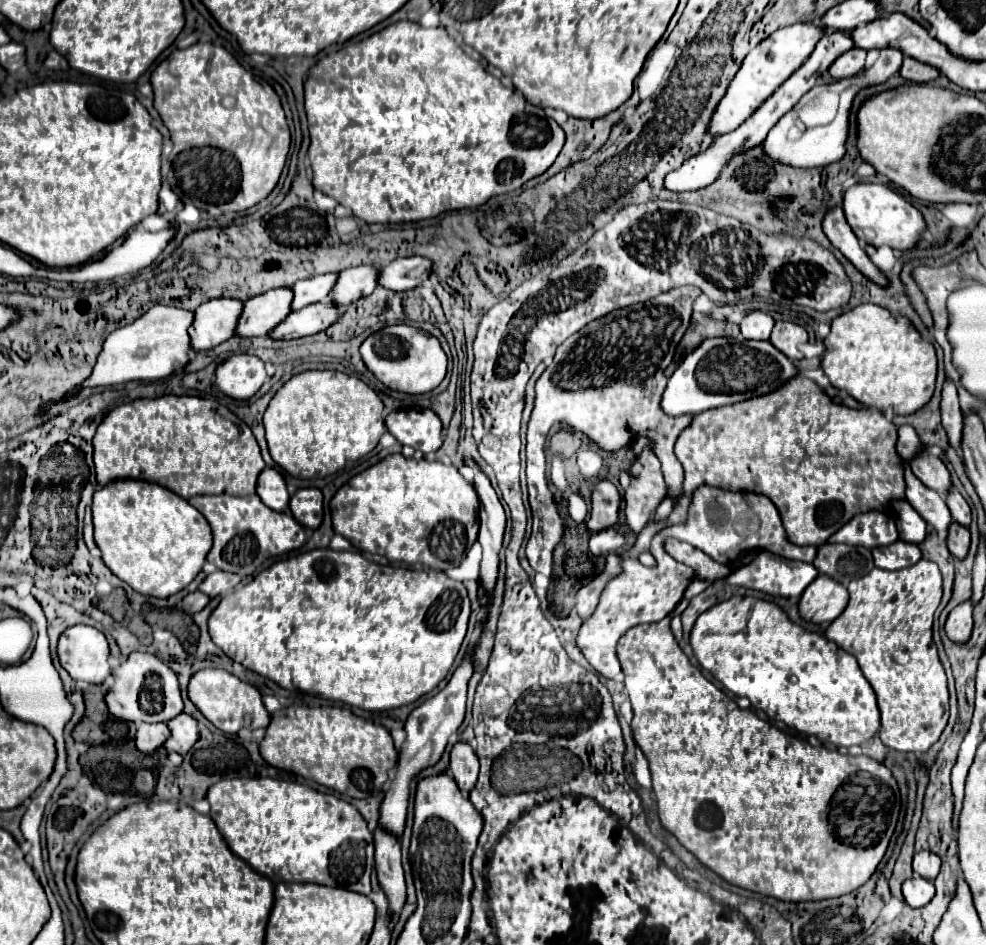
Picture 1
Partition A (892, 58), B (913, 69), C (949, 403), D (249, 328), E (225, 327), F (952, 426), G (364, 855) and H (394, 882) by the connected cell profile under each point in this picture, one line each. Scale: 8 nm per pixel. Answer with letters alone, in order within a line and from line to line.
A
B
C F
D
E
G
H

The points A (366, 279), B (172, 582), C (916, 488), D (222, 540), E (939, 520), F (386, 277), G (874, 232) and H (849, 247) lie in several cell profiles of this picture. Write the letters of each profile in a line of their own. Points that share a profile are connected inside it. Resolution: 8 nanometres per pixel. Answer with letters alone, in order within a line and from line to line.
A
B
C E
D
F
G
H

